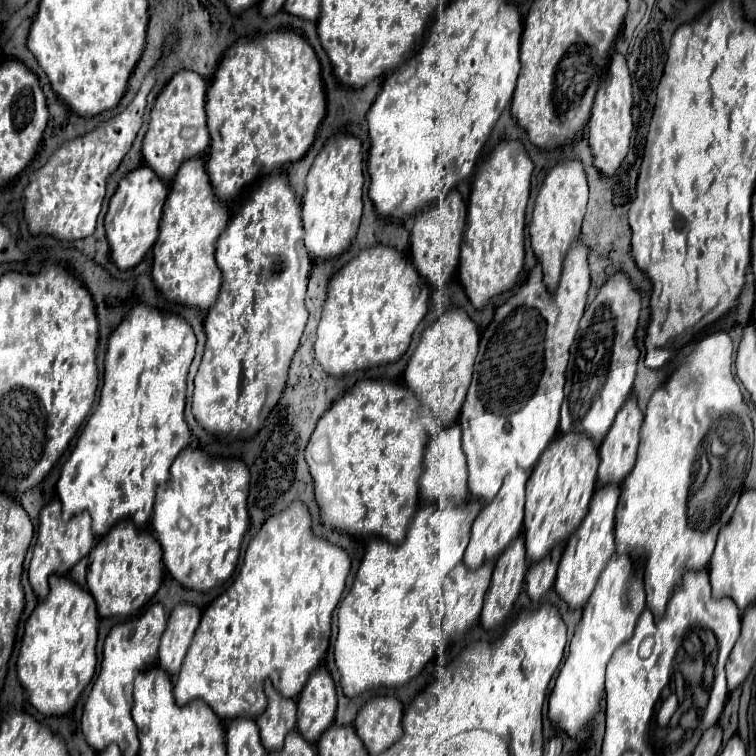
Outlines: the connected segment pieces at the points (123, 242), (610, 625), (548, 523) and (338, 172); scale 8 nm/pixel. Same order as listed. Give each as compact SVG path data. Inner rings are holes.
M141 165L129 171L119 181L109 203L109 211L105 215L105 231L111 247L111 259L119 269L135 267L145 257L145 253L153 247L159 233L159 219L161 219L167 193L169 193L167 183L161 181L149 165ZM117 207L121 209L119 213L117 213Z
M611 557L599 581L585 603L583 617L575 627L573 639L569 643L569 655L555 679L553 693L549 697L549 719L559 725L567 735L577 735L589 719L599 711L599 699L603 695L605 667L613 651L627 639L631 639L635 621L645 609L643 573L629 557Z
M583 433L559 435L543 451L527 481L525 495L525 549L531 563L543 559L557 543L567 541L579 527L595 491L597 465L599 451Z
M335 133L321 147L309 175L305 179L303 195L303 225L305 247L315 259L337 257L343 253L357 233L363 211L363 153L355 135Z

